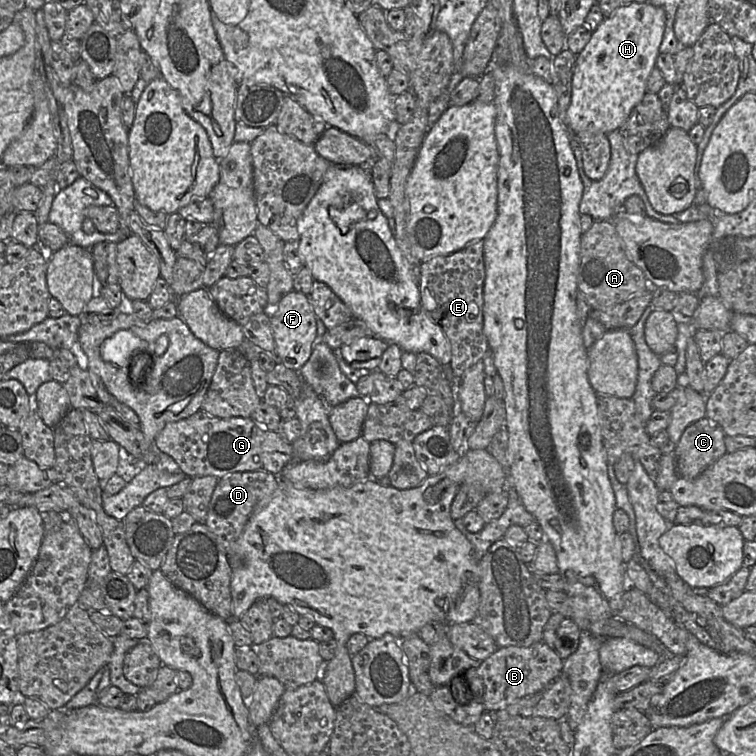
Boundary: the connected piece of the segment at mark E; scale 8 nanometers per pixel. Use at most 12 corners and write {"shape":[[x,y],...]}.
{"shape":[[484,241],[419,268],[421,307],[451,345],[453,376],[489,350]]}

